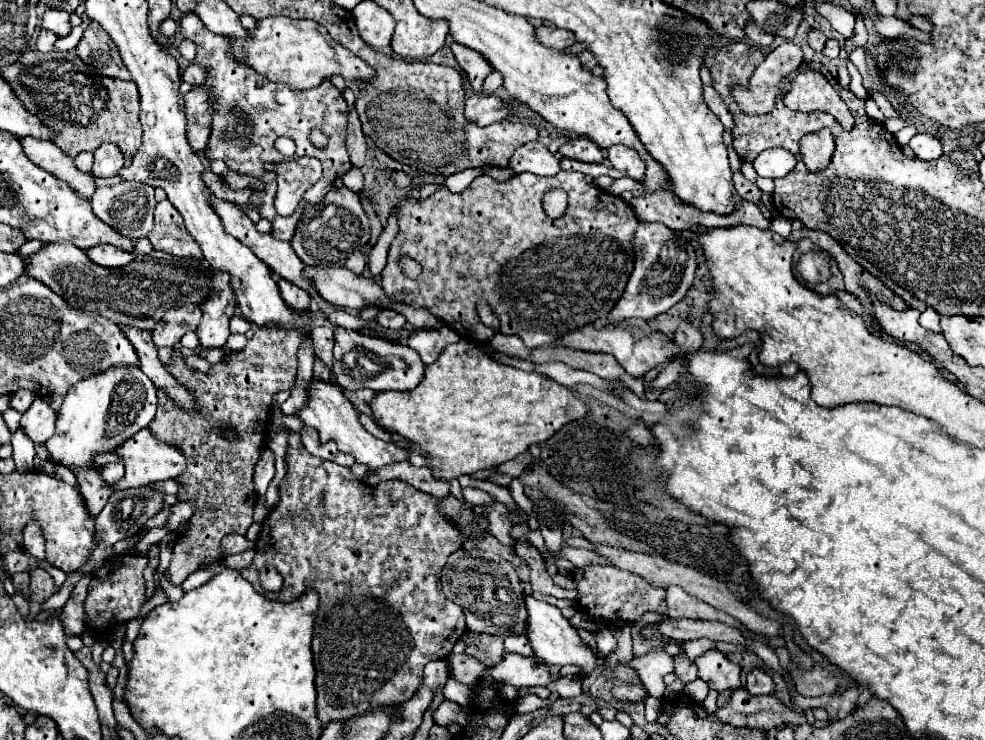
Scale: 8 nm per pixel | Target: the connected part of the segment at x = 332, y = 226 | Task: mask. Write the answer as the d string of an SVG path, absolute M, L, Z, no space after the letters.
M341 186L331 190L321 204L309 206L291 240L293 250L307 266L343 266L355 274L363 274L367 268L367 242L369 242L369 218L357 192Z

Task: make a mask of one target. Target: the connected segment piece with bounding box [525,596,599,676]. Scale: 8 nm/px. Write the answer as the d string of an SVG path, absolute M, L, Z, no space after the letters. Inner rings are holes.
M533 596L525 598L527 604L527 612L529 612L529 626L527 626L527 636L529 642L535 650L535 656L539 660L543 660L547 666L565 666L565 664L573 664L577 668L581 668L583 676L589 676L593 670L597 670L597 654L581 640L581 636L571 628L569 620L561 614L559 608L535 600Z

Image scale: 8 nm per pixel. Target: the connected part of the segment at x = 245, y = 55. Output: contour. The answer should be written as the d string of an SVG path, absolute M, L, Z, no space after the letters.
M285 16L265 18L253 30L251 40L231 38L231 46L233 54L241 62L253 66L259 74L275 82L287 82L301 90L319 86L325 78L331 76L343 76L347 82L367 82L375 78L375 70L367 62L337 44L329 36L327 28L315 24L313 20L291 20Z

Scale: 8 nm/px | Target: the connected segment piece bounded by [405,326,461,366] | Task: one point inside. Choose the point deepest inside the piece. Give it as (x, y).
(429, 345)

